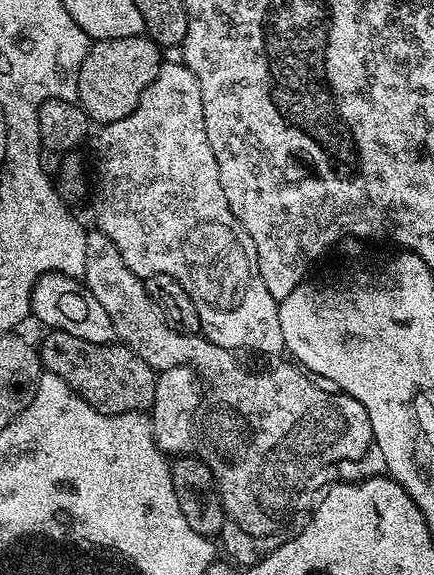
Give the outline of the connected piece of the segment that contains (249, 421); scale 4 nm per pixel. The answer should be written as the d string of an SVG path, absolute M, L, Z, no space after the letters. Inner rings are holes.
M95 228L89 229L86 233L86 252L84 253L84 276L82 281L94 296L94 300L98 300L98 304L102 304L102 308L106 308L110 320L114 320L117 339L123 345L129 346L135 354L142 356L142 360L146 360L146 364L150 364L153 370L159 372L170 368L178 368L179 366L189 366L192 370L195 370L196 377L202 383L202 393L208 397L208 402L216 410L216 418L198 418L198 450L200 446L198 457L213 473L216 491L220 496L221 504L224 506L225 515L231 521L237 522L242 528L246 528L246 532L250 532L259 538L280 538L281 536L291 536L300 533L305 524L312 521L314 509L312 484L314 484L314 479L316 478L312 470L316 470L316 466L322 470L330 468L335 462L355 463L357 459L361 459L374 446L372 425L370 424L370 416L366 416L366 408L362 408L362 404L348 394L323 391L316 383L315 377L309 376L299 365L288 361L289 363L280 362L277 366L270 367L269 370L251 370L250 367L243 366L236 359L239 357L233 351L214 344L210 339L204 337L203 333L186 335L184 332L176 332L170 328L165 317L162 316L162 312L159 311L157 304L154 304L154 300L147 294L147 290L144 287L145 279L139 278L134 272L130 272L130 268L126 268L126 260L122 260L122 252L118 252L118 248L114 248L114 240L110 240L110 236L106 236L101 230Z

